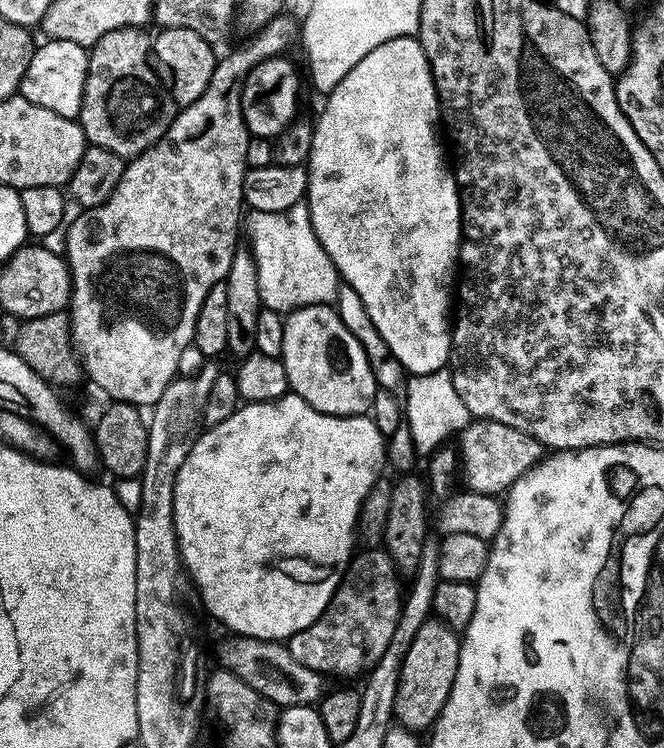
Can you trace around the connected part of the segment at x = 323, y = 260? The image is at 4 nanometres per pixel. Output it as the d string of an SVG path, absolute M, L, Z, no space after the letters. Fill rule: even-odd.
M301 202L290 206L290 210L285 212L252 212L249 215L249 220L247 217L246 226L248 222L248 232L252 235L252 244L250 243L250 251L252 257L256 259L256 269L258 270L258 286L260 287L260 303L263 307L272 308L275 312L281 314L287 314L292 311L293 308L299 308L306 304L328 304L332 302L332 299L336 296L336 280L338 284L338 273L336 267L332 265L332 259L326 254L326 250L320 244L319 238L316 237L316 231L312 225L312 219L308 213L307 203Z

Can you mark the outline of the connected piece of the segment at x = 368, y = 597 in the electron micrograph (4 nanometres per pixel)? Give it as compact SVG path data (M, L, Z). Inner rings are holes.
M377 546L369 552L357 551L324 613L313 624L306 626L306 630L294 634L286 641L290 654L298 662L302 662L302 666L310 666L310 670L321 674L354 672L364 663L367 665L375 662L384 653L386 646L390 646L390 638L394 638L394 630L398 626L402 603L400 579L402 576L395 561L383 547Z

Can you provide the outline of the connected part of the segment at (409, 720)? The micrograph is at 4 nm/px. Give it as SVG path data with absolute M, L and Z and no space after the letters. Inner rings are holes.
M430 618L422 626L422 630L414 634L410 650L406 650L406 658L400 663L395 719L413 730L431 729L440 717L442 706L446 706L446 698L458 674L459 661L460 640L457 633L440 620Z

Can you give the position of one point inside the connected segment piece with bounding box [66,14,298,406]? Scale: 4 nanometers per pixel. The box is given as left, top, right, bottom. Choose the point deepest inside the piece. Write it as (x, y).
(142, 263)

